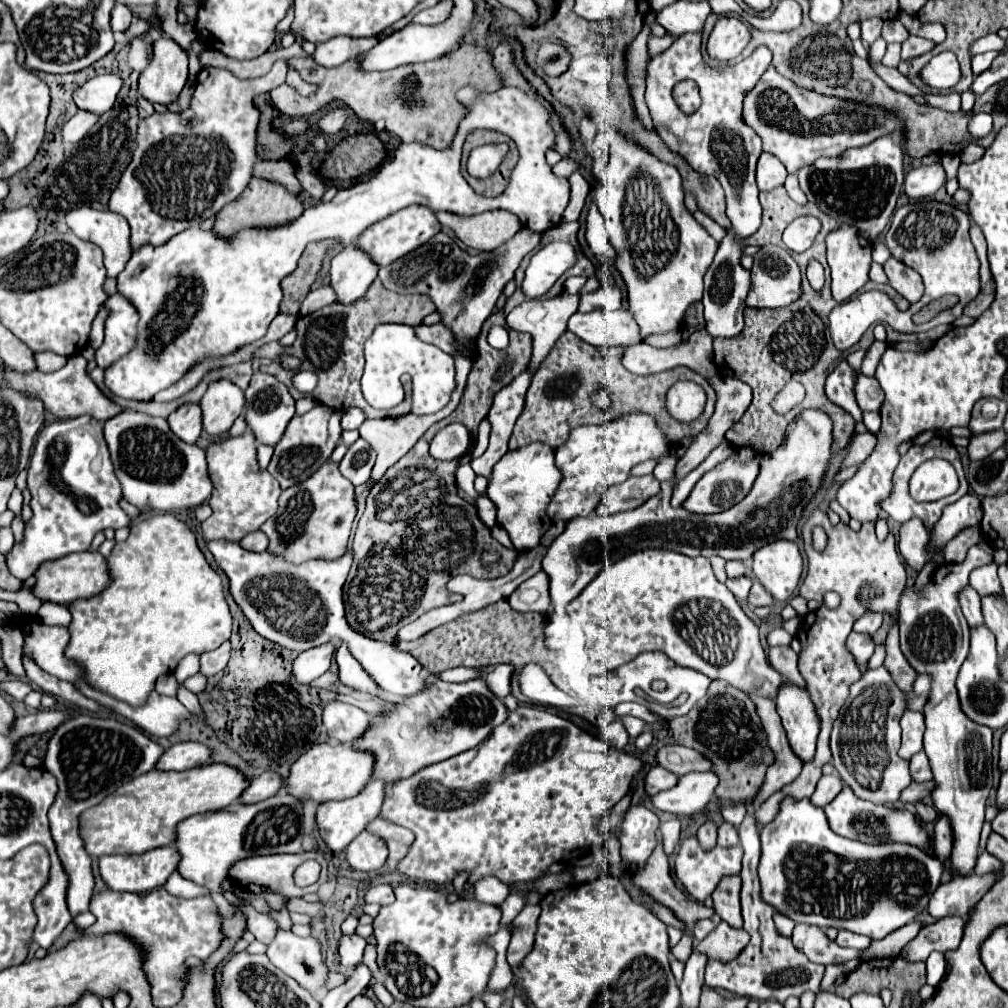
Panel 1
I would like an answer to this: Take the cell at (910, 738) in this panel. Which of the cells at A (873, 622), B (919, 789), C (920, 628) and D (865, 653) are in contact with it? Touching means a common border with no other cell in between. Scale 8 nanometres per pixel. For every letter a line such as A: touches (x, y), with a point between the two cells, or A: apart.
A: apart
B: apart
C: touches (924, 730)
D: apart

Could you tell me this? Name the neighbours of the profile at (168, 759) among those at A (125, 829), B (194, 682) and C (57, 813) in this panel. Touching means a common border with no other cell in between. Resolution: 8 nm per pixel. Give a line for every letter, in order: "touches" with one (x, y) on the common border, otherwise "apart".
A: touches (182, 770)
B: apart
C: touches (159, 757)

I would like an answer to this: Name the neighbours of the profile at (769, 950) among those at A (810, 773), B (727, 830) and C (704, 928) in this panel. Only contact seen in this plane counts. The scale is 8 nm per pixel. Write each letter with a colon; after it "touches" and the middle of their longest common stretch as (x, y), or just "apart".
A: touches (755, 816)
B: touches (738, 836)
C: apart

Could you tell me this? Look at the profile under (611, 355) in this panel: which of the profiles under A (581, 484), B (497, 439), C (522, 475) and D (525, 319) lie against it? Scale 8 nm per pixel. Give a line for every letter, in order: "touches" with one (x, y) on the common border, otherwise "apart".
A: touches (632, 412)
B: touches (520, 414)
C: touches (531, 443)
D: touches (550, 353)

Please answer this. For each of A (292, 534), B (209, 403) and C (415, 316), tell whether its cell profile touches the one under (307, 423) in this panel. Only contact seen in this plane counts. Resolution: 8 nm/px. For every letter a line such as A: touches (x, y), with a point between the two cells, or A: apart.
A: touches (308, 476)
B: apart
C: touches (330, 406)

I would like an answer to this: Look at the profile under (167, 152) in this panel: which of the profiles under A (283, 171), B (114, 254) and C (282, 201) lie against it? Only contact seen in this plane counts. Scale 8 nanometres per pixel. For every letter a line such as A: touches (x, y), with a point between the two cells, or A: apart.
A: touches (254, 167)
B: touches (127, 224)
C: touches (237, 197)

